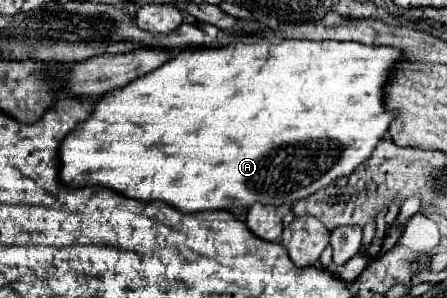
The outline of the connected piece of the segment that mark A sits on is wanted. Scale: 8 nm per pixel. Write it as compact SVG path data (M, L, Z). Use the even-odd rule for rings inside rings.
M286 38L278 44L270 40L260 40L256 44L236 44L236 46L224 46L224 48L196 48L196 50L178 52L172 60L168 60L154 72L142 78L136 78L124 88L112 90L110 94L104 94L98 98L92 116L82 126L76 126L76 130L72 130L62 140L62 146L58 152L62 156L62 170L60 170L62 182L66 182L72 188L86 186L86 184L100 184L100 186L118 190L120 194L126 194L128 198L136 198L142 202L150 202L150 200L166 202L184 214L202 212L202 210L230 210L232 206L250 208L254 202L272 204L272 206L290 206L296 200L302 200L320 188L326 188L334 180L352 174L362 162L370 158L378 142L386 136L390 122L398 116L396 110L386 108L384 94L398 66L402 66L402 62L404 62L402 50L392 48L392 46L368 46L360 42L296 40L296 38Z

